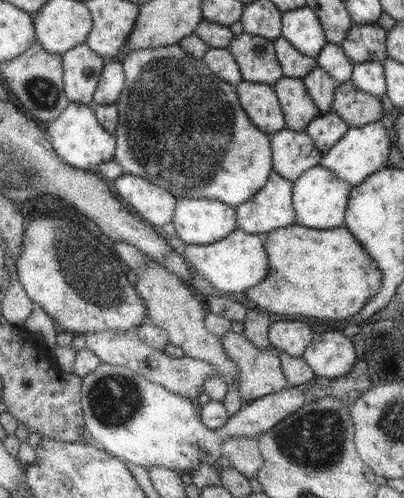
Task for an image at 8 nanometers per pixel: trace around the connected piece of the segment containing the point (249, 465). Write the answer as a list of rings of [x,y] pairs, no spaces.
[[[228,436],[222,439],[222,456],[230,461],[231,467],[248,479],[257,477],[263,466],[259,438],[250,436]]]

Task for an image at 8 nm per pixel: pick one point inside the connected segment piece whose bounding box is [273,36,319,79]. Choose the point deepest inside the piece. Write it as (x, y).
(294, 64)

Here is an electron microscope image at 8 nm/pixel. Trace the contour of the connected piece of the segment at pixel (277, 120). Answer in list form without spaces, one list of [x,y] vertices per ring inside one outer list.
[[[242,81],[235,85],[250,121],[269,136],[285,128],[284,112],[273,85]]]

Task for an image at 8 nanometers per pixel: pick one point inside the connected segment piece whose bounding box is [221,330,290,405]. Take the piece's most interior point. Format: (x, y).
(259, 373)

